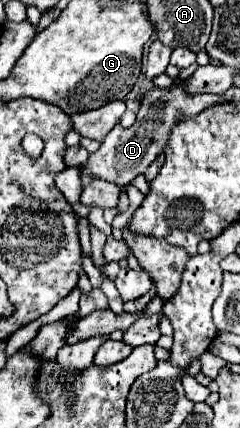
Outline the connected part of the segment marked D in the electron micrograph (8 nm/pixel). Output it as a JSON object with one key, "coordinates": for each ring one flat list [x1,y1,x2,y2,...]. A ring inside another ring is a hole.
{"coordinates":[[175,82,169,88,157,88,155,86,151,92,147,92,140,99,137,122,131,128,113,128,105,136,99,150,95,154,91,154,85,164,79,166,83,186,87,186,91,180,105,180,105,182,111,182,117,186,127,186,135,176,143,174,149,168,149,164,163,152,165,142,169,140,169,132,171,132,173,124,177,124,179,118,193,118,205,108,223,102,223,98,219,94,185,96,185,92,181,92,181,88,177,88,177,84,179,82],[165,90,169,90,169,94,165,96,165,98,169,98,167,102,163,100]]}

